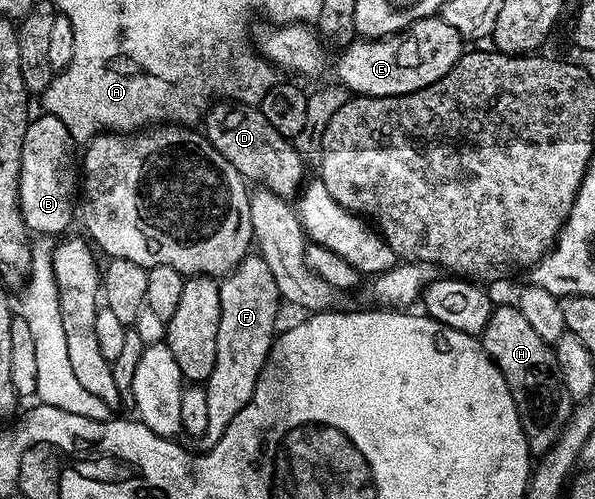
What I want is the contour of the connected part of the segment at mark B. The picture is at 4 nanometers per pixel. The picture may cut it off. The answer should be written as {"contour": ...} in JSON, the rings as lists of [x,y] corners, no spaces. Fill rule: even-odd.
{"contour":[[[41,114],[37,120],[32,119],[28,123],[22,144],[22,160],[19,163],[19,210],[28,231],[62,235],[65,232],[63,230],[70,224],[73,208],[75,206],[76,209],[77,206],[79,190],[79,166],[75,146],[75,139],[55,115]]]}

